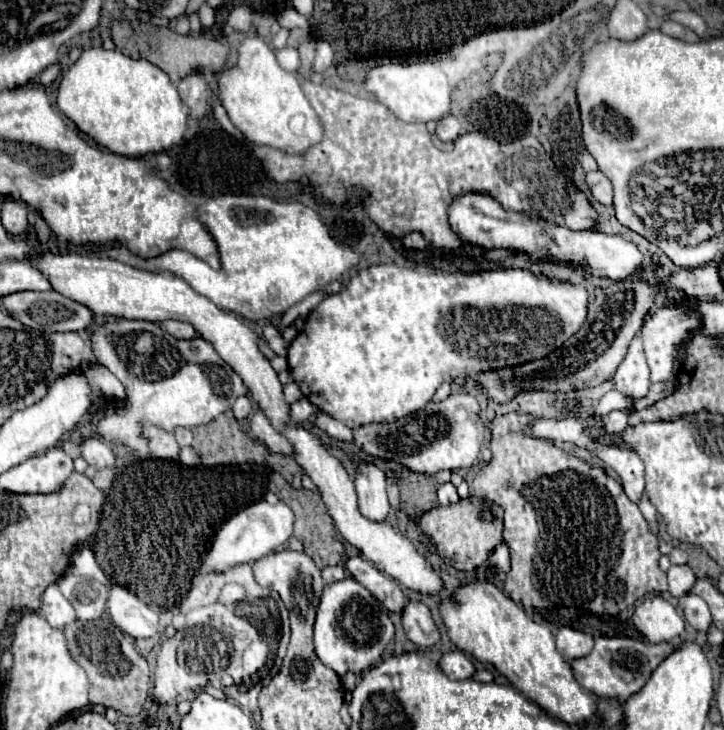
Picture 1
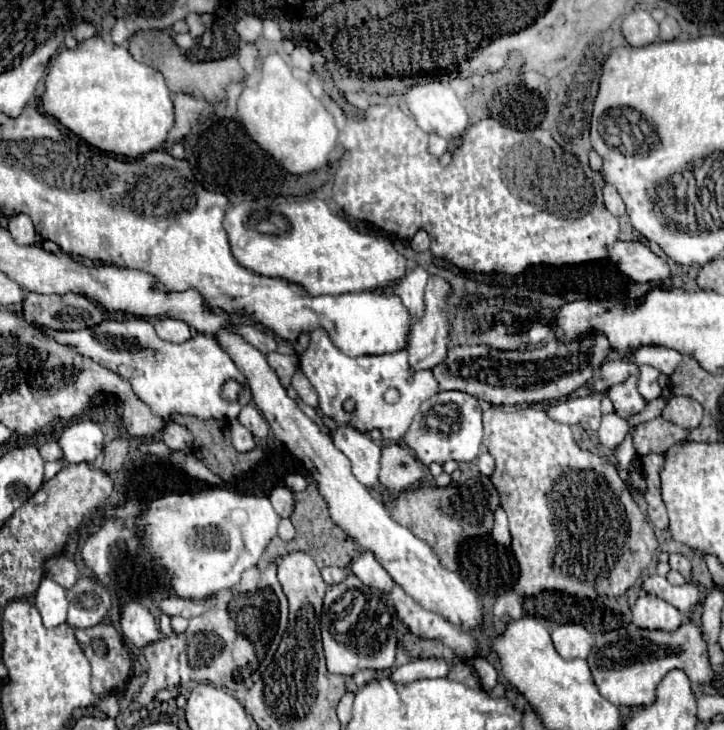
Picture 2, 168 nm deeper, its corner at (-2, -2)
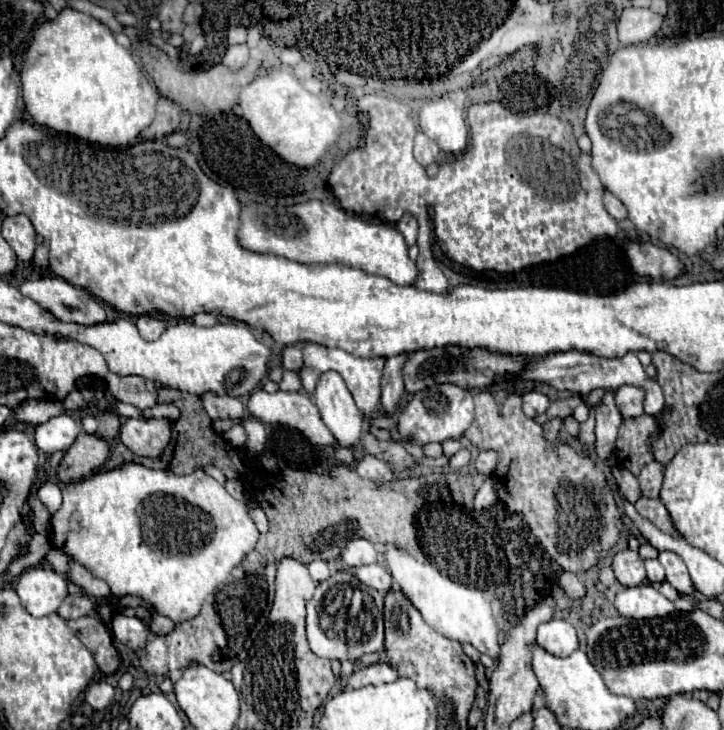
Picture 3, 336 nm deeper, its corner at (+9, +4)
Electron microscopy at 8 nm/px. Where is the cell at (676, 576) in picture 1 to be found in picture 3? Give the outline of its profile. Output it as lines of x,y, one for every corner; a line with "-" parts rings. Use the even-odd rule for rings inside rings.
646,559
644,561
644,567
646,567
646,575
648,575
648,581
650,583
664,581
664,567
660,565
658,559

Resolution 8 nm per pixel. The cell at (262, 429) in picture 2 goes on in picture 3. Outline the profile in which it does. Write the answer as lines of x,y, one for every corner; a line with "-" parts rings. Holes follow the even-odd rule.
204,393
202,403
210,419
226,419
226,417
244,417
246,407
240,403
240,399
230,395
216,395
216,393

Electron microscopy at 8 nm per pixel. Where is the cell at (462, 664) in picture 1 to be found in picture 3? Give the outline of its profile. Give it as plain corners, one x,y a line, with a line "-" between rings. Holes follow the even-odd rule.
376,663
370,667
356,669
344,683
344,689
360,689
366,685
380,685
380,683
390,683
396,681
398,673
388,665
388,663

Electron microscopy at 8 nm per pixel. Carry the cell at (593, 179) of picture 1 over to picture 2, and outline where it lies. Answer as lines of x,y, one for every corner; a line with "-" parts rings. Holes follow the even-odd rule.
605,183
605,187
603,187
603,197
605,197
605,207
607,207
615,217
625,215
625,203
623,203
623,199
619,197
617,189
615,189
611,183

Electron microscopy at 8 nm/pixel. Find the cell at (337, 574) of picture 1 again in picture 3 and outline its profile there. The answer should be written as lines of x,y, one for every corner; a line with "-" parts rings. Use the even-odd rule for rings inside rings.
312,561
310,565
308,565
308,571
310,571
310,577
316,581
316,583
320,583
320,581
324,581
324,579
328,579
330,577
330,571
328,571
328,565
326,565
326,561

